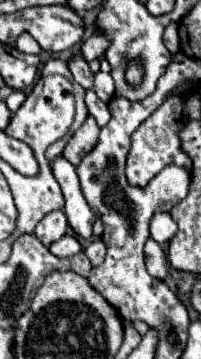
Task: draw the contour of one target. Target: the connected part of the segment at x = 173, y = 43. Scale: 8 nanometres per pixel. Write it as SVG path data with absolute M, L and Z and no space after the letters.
M175 22L165 28L163 40L165 40L165 46L167 46L167 50L169 50L171 54L177 54L177 52L179 52L179 36L177 36L177 24L175 24Z

